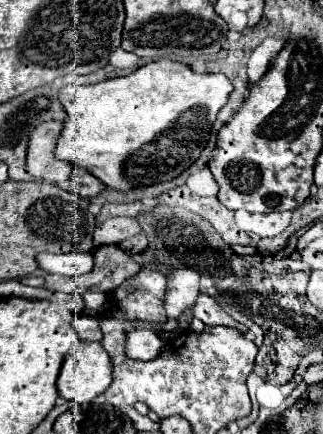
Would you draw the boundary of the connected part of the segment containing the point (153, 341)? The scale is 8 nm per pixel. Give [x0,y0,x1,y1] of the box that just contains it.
[126,329,162,361]

